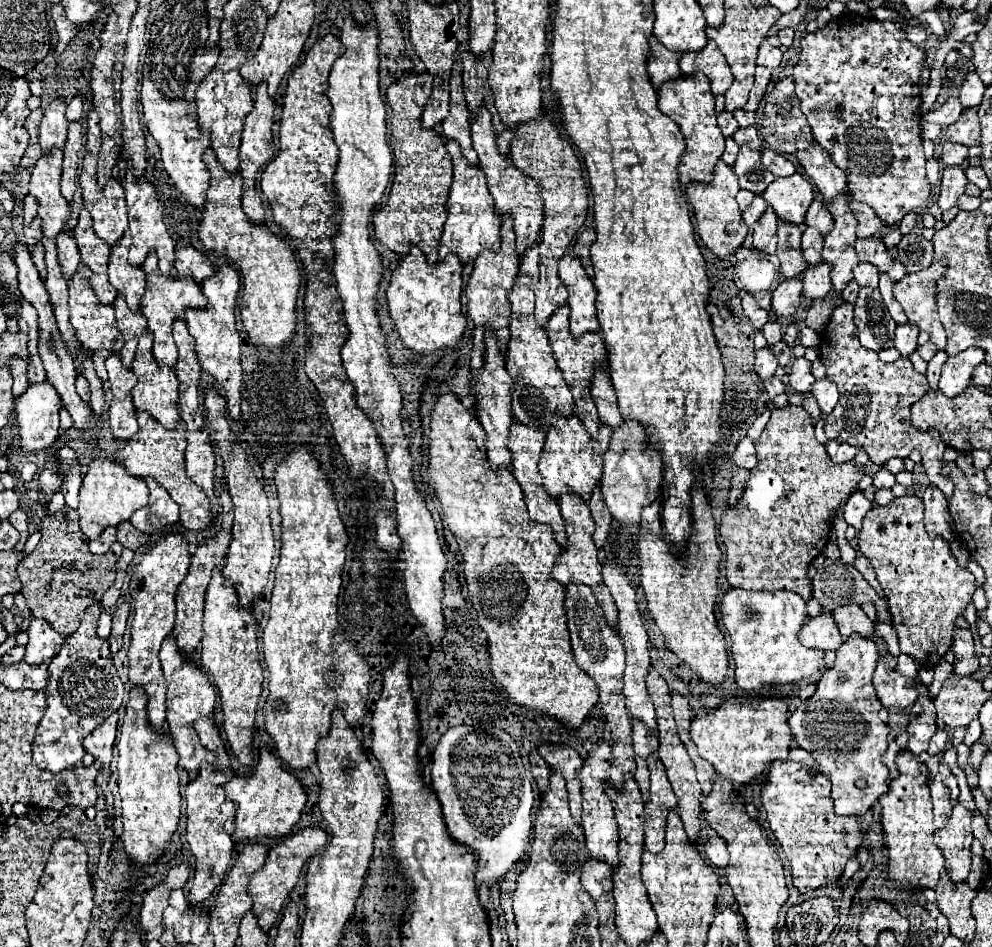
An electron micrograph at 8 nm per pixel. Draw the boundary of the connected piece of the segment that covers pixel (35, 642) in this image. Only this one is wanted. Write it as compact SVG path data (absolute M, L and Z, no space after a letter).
M32 619L28 627L30 641L26 645L26 657L24 661L30 665L40 665L40 663L50 663L52 657L60 651L64 645L64 637L48 625L44 619Z

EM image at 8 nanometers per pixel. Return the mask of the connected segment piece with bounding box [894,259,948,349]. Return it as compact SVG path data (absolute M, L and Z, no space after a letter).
M944 259L934 261L928 269L906 275L894 287L894 297L908 315L908 321L918 325L920 331L930 333L930 341L940 349L946 347L946 331L938 319L936 283L944 277L946 267L948 263Z

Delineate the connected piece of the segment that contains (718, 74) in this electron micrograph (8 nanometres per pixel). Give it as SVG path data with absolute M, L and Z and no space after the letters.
M708 41L708 45L700 51L684 53L680 59L680 69L682 73L692 73L700 69L710 79L710 91L714 95L724 95L734 81L730 67L714 41Z

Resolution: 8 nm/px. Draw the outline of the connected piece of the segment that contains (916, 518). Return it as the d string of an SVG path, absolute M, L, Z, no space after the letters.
M916 495L898 497L886 507L874 505L858 533L858 549L870 559L888 599L902 653L914 657L922 667L934 669L952 645L956 617L972 601L974 575L958 565L944 539L932 539L926 533L924 505Z

